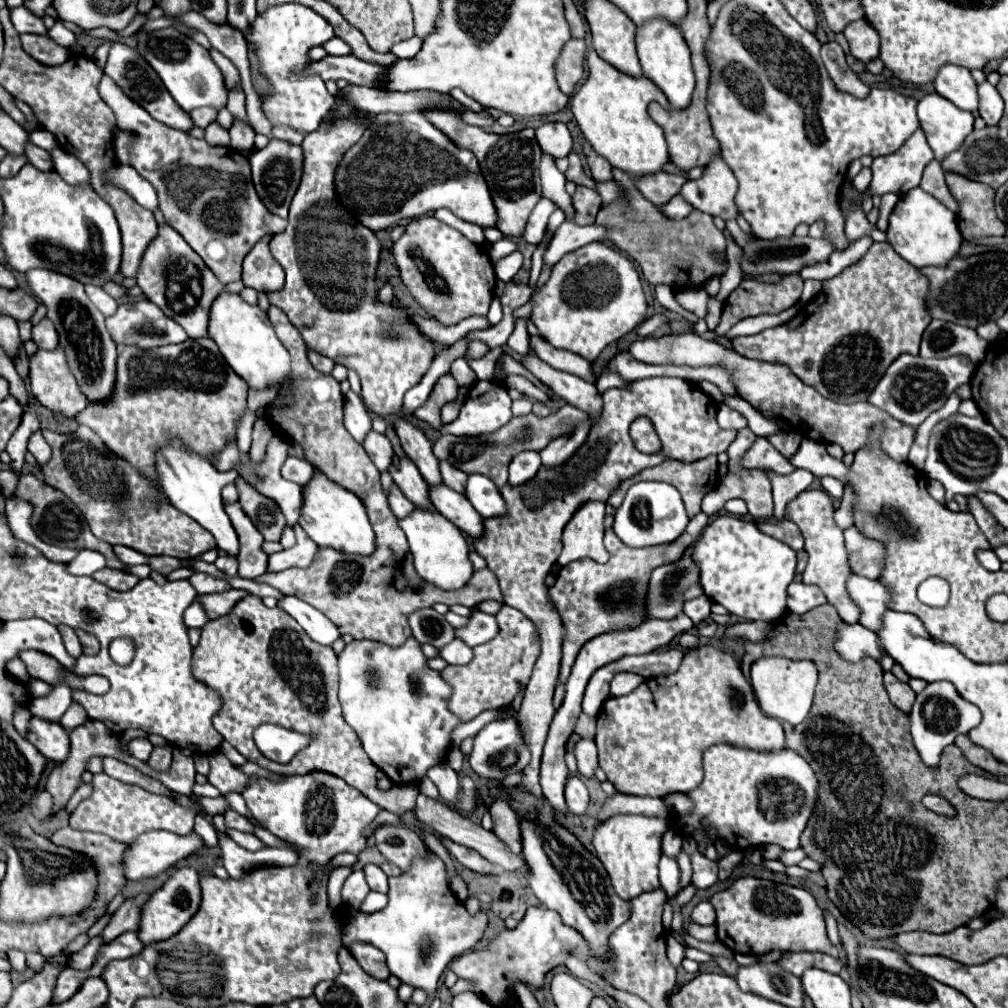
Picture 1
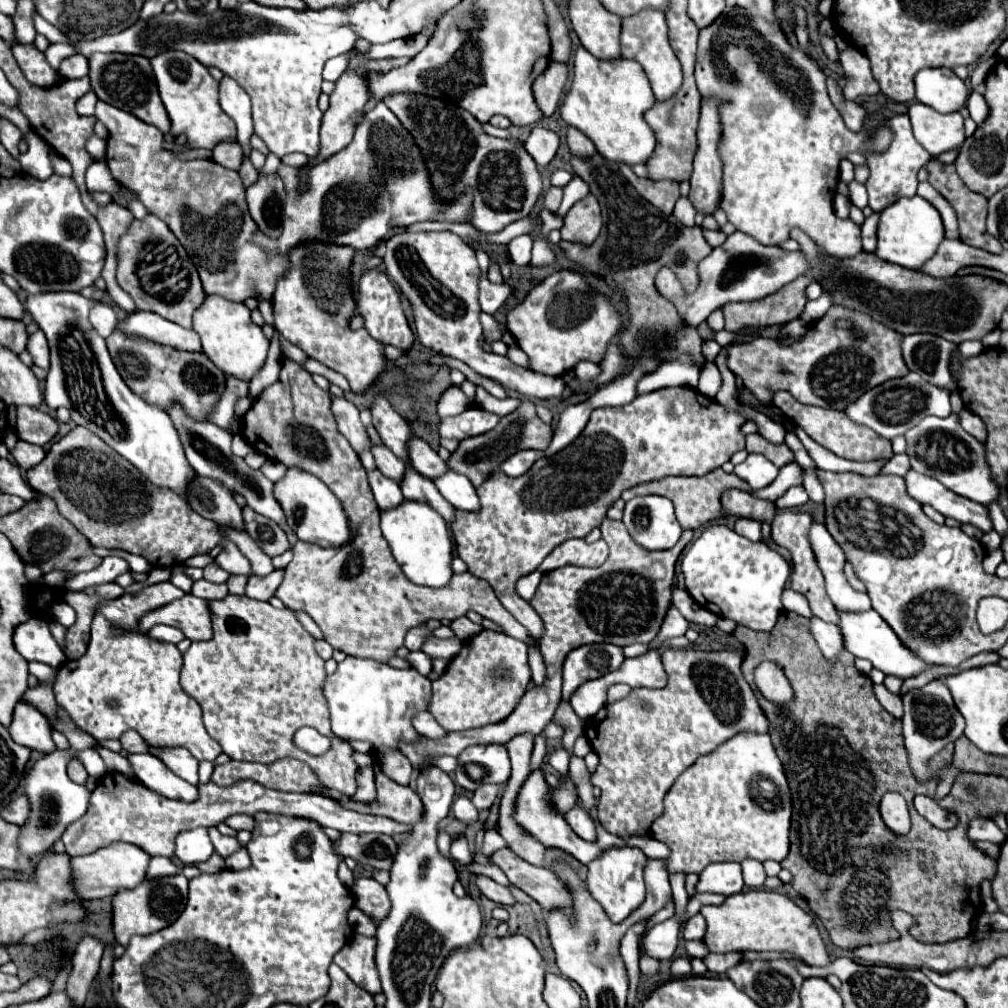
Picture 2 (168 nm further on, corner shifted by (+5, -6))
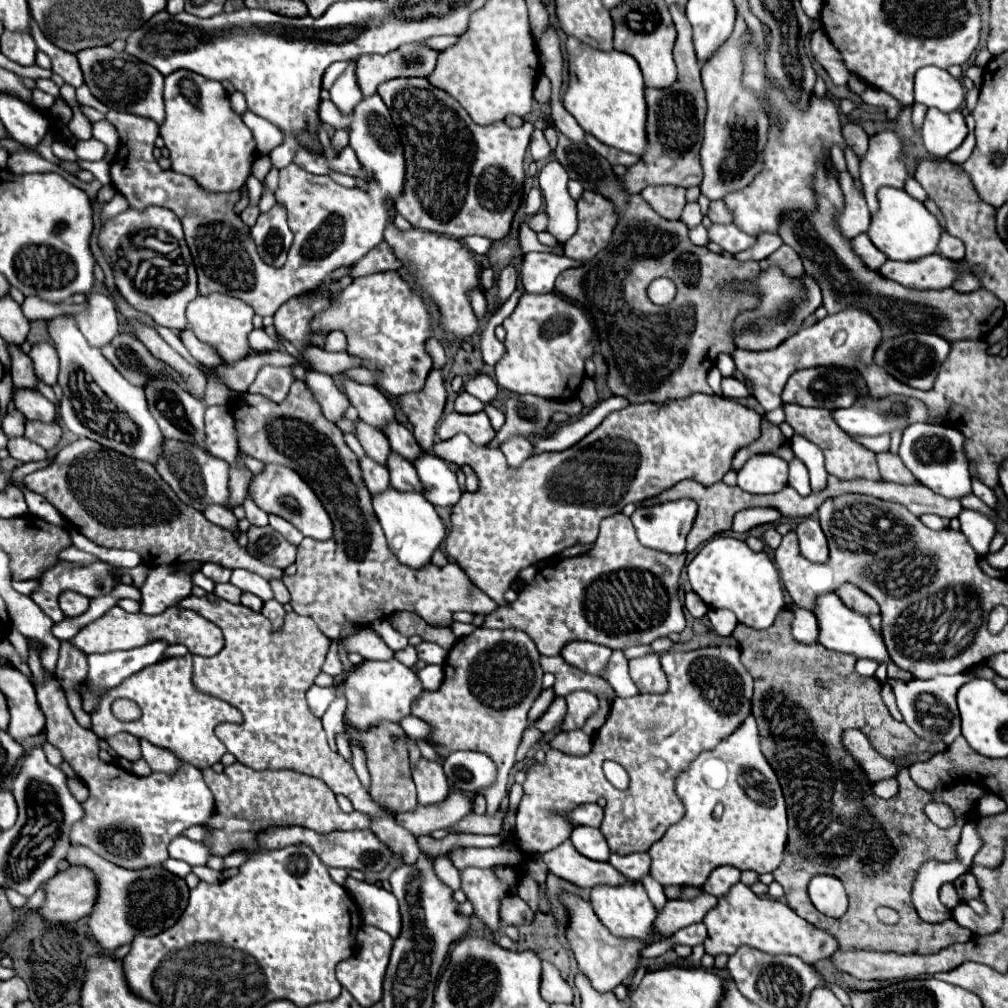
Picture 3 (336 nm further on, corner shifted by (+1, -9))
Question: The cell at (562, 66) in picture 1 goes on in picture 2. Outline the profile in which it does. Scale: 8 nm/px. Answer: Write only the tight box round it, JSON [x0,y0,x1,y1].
[533,61,567,117]

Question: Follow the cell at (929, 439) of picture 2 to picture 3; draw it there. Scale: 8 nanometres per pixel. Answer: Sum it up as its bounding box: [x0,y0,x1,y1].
[899,424,971,498]

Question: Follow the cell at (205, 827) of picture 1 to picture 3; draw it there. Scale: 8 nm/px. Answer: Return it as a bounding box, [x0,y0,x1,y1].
[169,836,211,866]

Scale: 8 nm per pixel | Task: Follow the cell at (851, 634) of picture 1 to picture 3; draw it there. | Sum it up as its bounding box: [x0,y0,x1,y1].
[789,604,819,644]

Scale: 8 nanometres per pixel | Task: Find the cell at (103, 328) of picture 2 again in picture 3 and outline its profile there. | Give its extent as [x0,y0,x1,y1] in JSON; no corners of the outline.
[73,294,119,348]

